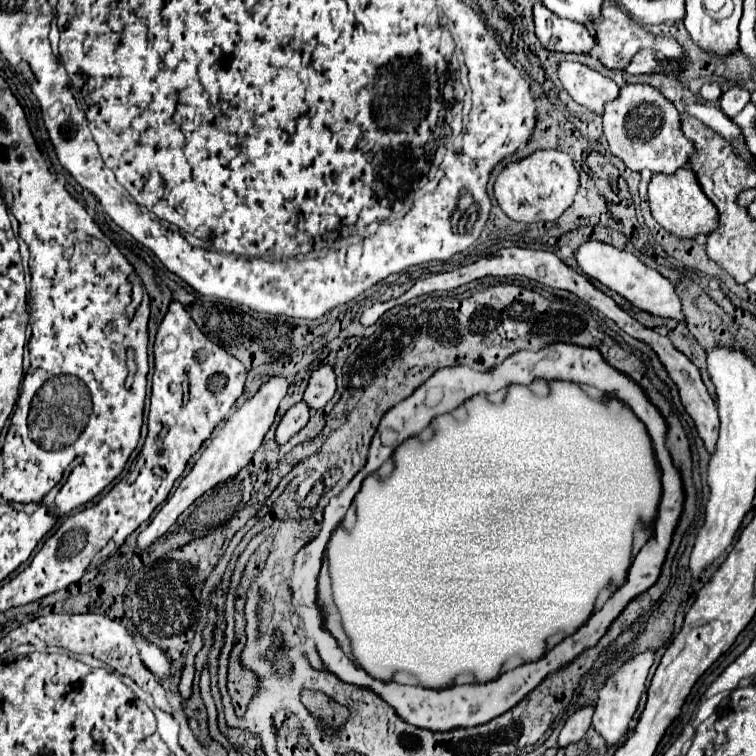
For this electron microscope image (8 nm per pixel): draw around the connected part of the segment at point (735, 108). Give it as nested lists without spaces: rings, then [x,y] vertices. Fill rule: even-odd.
[[[733,84],[731,88],[727,88],[721,98],[719,98],[719,106],[721,112],[729,118],[733,118],[735,114],[739,114],[743,110],[743,106],[749,102],[749,90],[745,90],[739,84]]]

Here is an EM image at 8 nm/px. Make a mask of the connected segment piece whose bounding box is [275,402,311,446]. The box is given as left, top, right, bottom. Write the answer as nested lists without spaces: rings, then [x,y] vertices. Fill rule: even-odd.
[[[299,402],[299,404],[295,404],[293,408],[289,408],[289,410],[285,412],[285,416],[281,418],[279,426],[277,426],[277,432],[275,432],[277,444],[279,444],[279,446],[285,444],[293,434],[297,434],[297,432],[309,422],[309,418],[311,418],[311,408],[309,408],[307,404]]]

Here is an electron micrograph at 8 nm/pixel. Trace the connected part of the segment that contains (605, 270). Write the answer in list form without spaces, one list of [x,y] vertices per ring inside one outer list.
[[[585,242],[577,250],[577,264],[583,270],[583,274],[587,274],[589,278],[595,278],[603,286],[607,286],[611,292],[623,296],[635,308],[649,312],[651,316],[673,318],[677,322],[685,322],[685,316],[681,310],[681,300],[679,300],[673,284],[667,278],[663,278],[657,270],[645,266],[633,254],[613,248],[609,244],[603,244],[603,242]]]

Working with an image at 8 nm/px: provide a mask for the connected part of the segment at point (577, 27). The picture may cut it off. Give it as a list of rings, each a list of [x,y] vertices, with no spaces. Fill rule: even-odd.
[[[539,2],[533,6],[533,20],[535,34],[547,50],[587,54],[595,46],[593,36],[583,24],[559,18],[553,12],[547,12]]]

